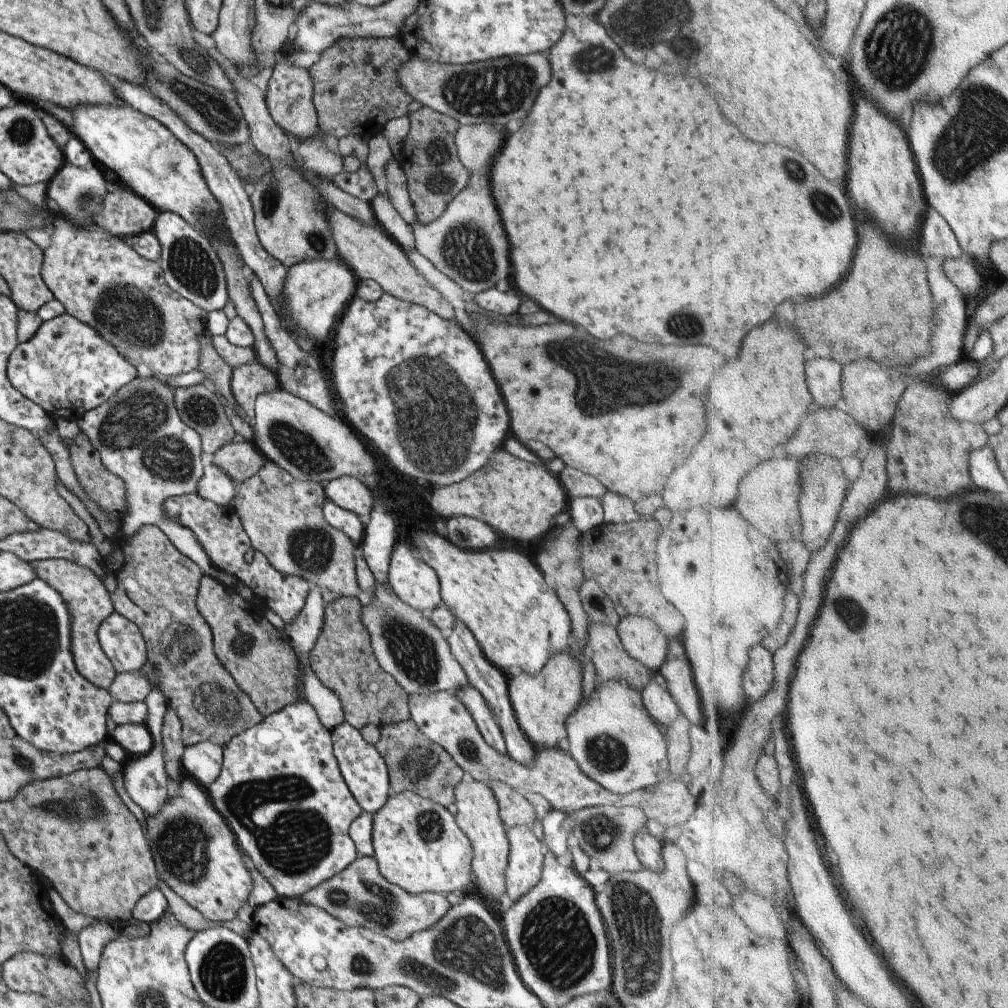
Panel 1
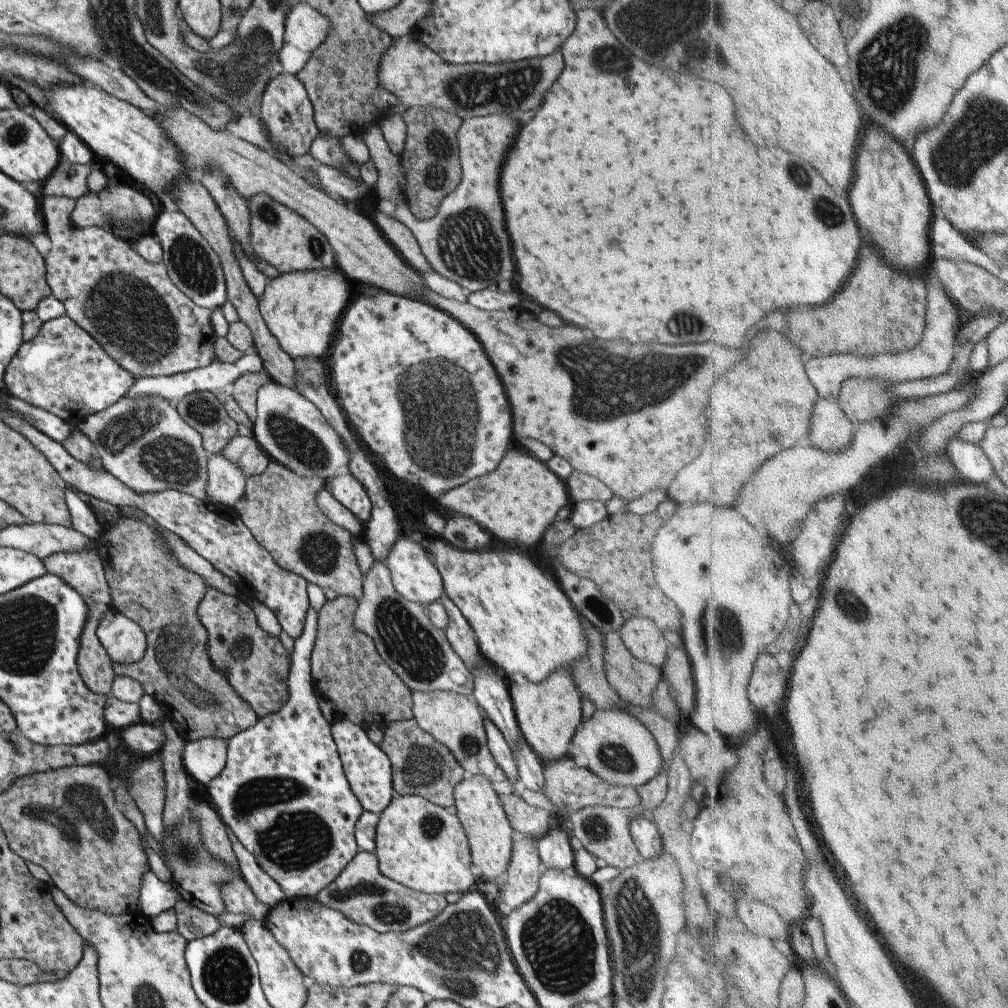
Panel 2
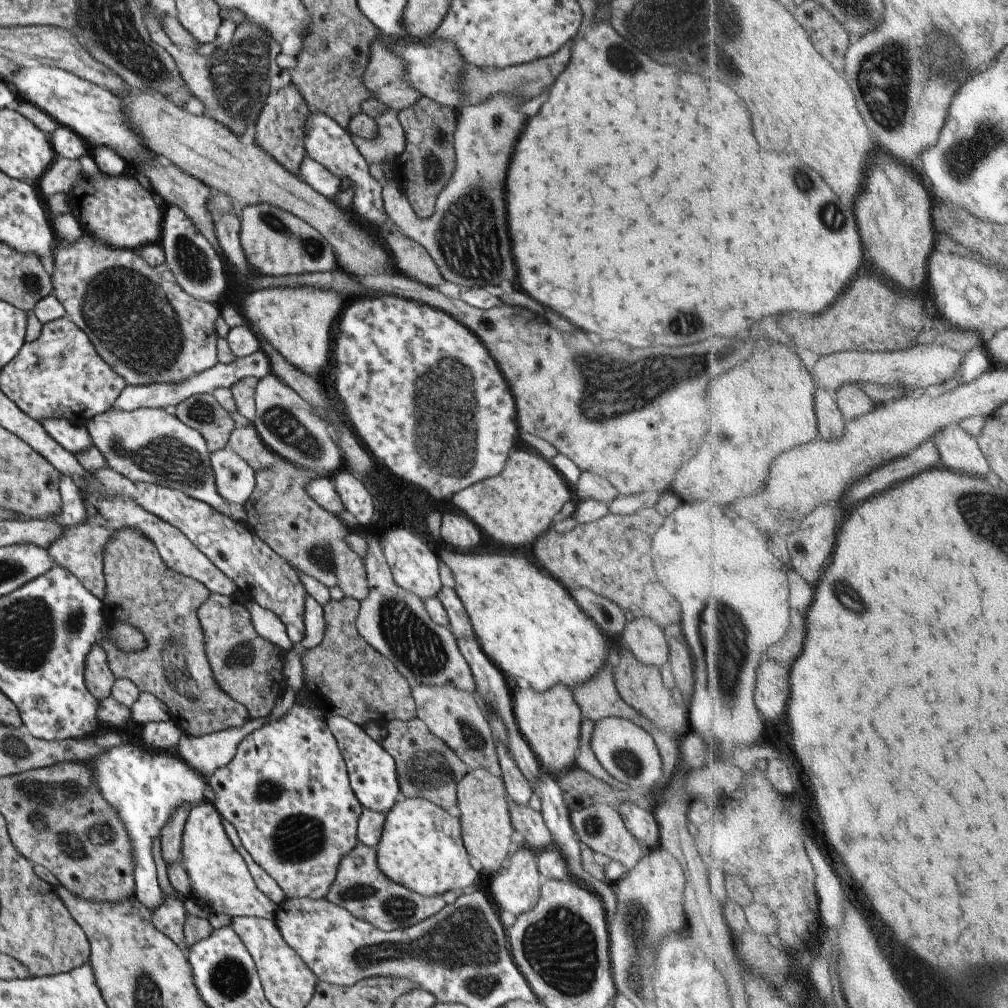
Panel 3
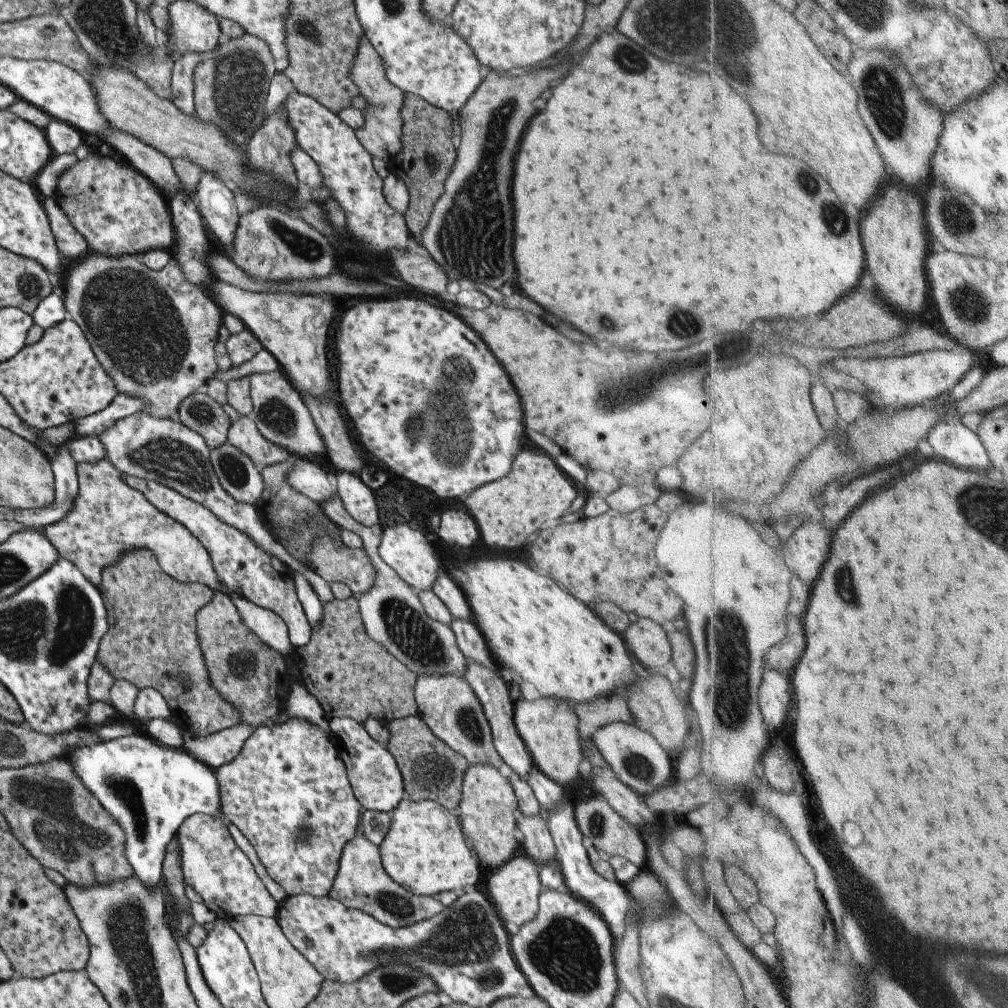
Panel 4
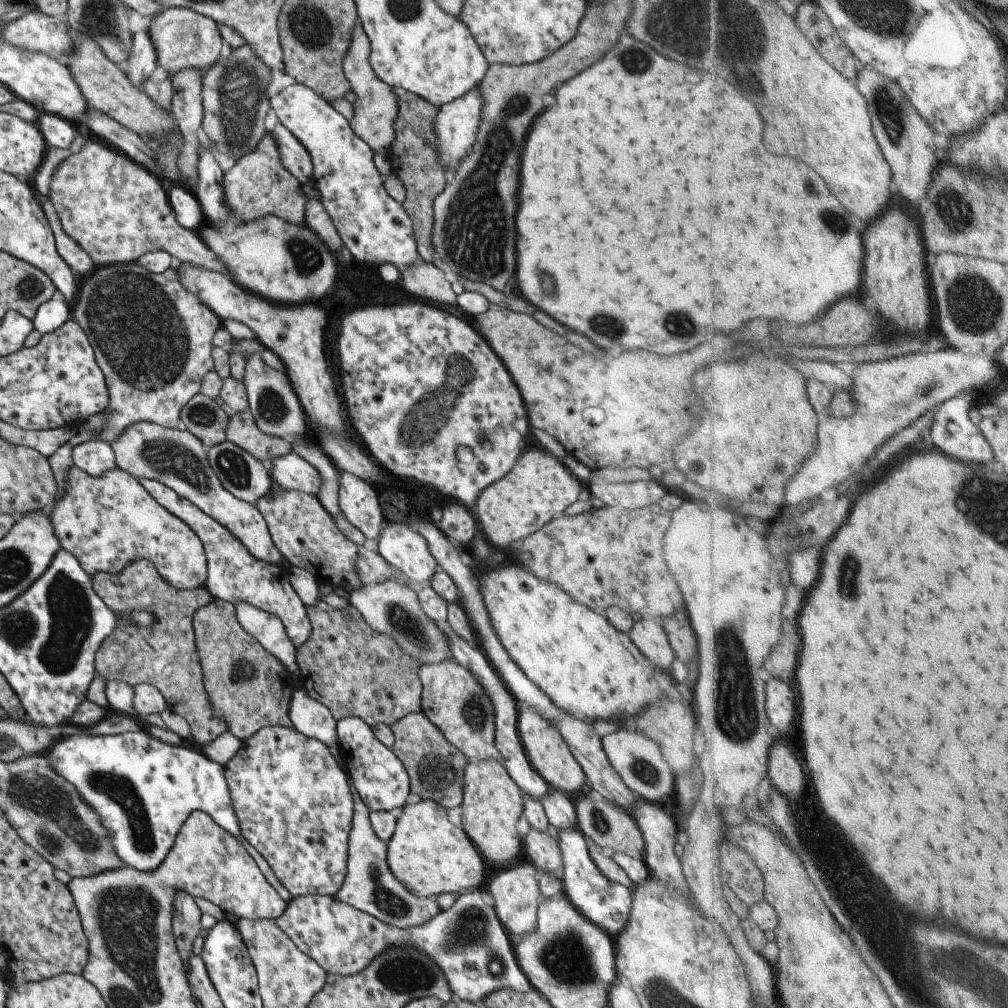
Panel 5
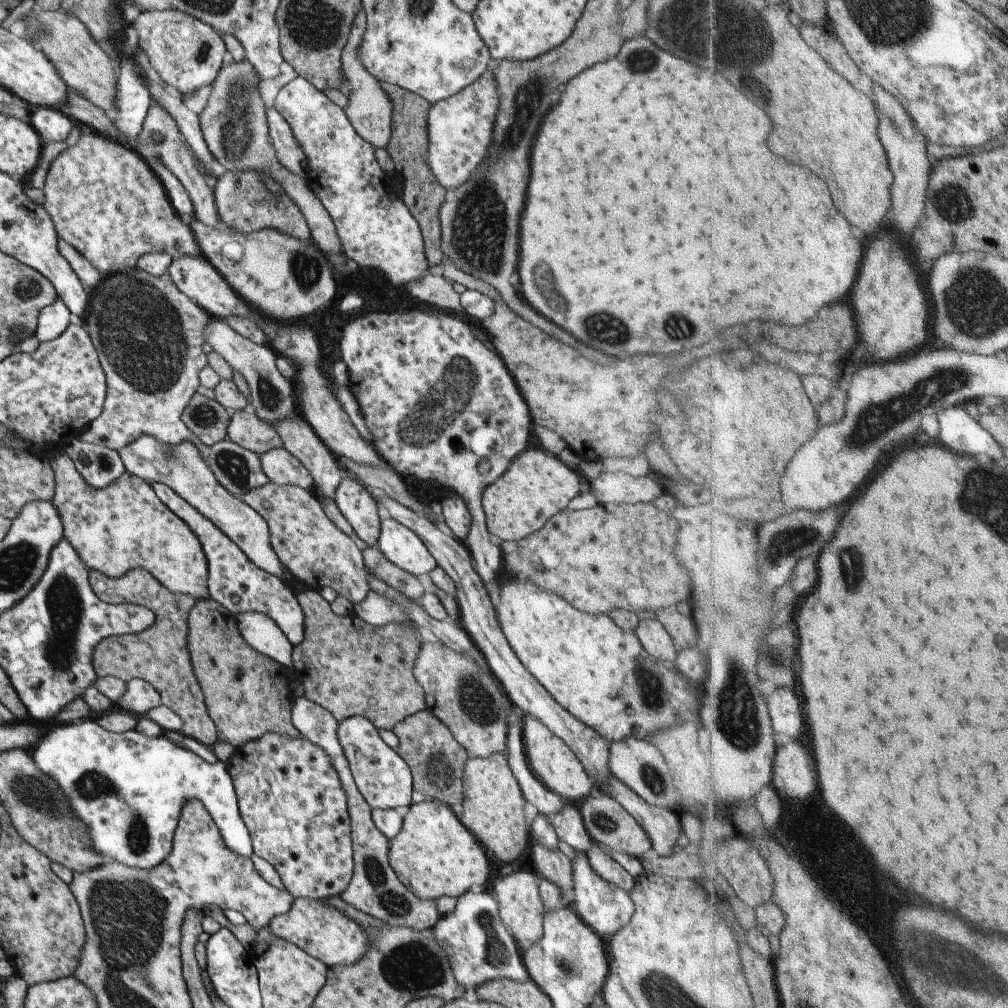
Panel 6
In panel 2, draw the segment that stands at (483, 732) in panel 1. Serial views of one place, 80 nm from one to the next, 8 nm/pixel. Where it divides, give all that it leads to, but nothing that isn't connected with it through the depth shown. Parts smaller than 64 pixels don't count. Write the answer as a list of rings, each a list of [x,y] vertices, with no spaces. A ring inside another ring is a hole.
[[[483,715],[482,725],[486,736],[486,745],[494,758],[494,761],[503,769],[506,774],[506,780],[512,785],[514,792],[521,790],[519,778],[516,771],[516,762],[512,755],[511,749],[507,746],[499,729]]]

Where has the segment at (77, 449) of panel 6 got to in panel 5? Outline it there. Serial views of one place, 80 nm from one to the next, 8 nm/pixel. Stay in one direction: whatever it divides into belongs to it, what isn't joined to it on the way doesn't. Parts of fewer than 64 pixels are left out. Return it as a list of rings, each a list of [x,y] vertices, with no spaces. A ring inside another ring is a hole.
[[[86,439],[77,443],[72,448],[71,458],[75,467],[94,477],[117,467],[111,447],[101,439]]]

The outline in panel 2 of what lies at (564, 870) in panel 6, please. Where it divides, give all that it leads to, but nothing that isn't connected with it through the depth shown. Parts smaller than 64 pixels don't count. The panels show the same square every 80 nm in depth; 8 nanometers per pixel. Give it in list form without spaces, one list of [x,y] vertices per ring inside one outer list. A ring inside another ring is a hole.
[[[516,792],[499,795],[498,799],[512,830],[529,835],[531,838],[532,835],[542,837],[539,835],[541,831],[543,835],[547,832],[550,816],[545,810],[527,805]]]

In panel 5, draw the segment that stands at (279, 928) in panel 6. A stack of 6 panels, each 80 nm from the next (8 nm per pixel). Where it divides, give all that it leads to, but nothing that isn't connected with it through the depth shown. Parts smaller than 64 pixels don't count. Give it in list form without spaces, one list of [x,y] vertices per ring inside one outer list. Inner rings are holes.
[[[476,889],[473,892],[460,894],[453,901],[451,908],[440,910],[426,923],[406,929],[385,924],[374,919],[370,914],[330,896],[296,896],[286,902],[283,912],[274,921],[276,926],[287,935],[287,938],[303,954],[314,960],[327,975],[331,973],[346,977],[360,973],[376,955],[384,950],[390,947],[410,947],[429,957],[429,960],[440,968],[453,998],[473,1003],[482,1001],[488,993],[499,989],[513,989],[518,993],[526,993],[531,988],[526,976],[518,967],[512,950],[511,938],[499,922],[494,911],[492,896],[487,891]]]

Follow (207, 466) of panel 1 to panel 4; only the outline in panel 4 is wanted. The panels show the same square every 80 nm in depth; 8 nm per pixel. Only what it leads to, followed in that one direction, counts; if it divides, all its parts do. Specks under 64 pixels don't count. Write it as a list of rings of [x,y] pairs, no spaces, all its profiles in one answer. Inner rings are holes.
[[[227,442],[210,449],[209,456],[221,488],[237,502],[255,504],[262,491],[262,478],[249,457]]]

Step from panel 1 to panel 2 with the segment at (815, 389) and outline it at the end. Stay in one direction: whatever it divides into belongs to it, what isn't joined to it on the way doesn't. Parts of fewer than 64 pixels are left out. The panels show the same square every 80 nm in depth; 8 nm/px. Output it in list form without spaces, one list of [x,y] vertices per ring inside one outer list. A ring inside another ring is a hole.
[[[929,278],[927,286],[931,292],[931,304],[928,306],[927,328],[923,340],[911,349],[911,352],[905,354],[883,353],[881,356],[874,357],[863,357],[859,354],[827,354],[822,357],[812,357],[806,362],[806,371],[816,386],[819,396],[826,394],[838,399],[842,384],[851,377],[881,377],[888,382],[899,383],[903,380],[920,381],[933,378],[951,370],[957,331],[962,327],[960,308],[949,296],[945,285],[937,278]]]

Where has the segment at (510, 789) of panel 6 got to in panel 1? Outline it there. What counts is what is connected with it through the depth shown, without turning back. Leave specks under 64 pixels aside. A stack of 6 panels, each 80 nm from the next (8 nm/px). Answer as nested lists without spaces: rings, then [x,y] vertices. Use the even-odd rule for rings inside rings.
[[[459,781],[453,787],[455,824],[466,834],[471,847],[471,870],[478,888],[484,890],[482,898],[495,902],[504,892],[504,872],[508,859],[508,842],[505,828],[498,815],[498,808],[491,789],[482,781]]]

